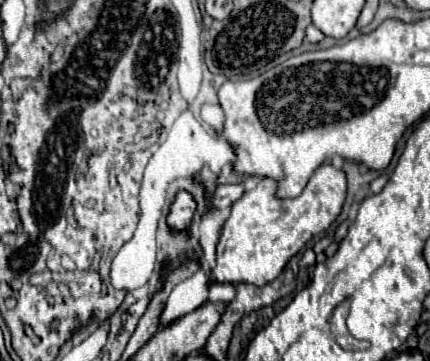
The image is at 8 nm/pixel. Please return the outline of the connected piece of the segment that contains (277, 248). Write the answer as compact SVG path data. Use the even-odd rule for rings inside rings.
M331 163L321 165L303 193L295 199L277 199L275 181L261 179L255 189L245 191L243 197L231 205L231 213L217 245L217 263L209 271L209 281L261 287L277 279L289 259L335 221L345 201L345 185L345 173L335 169Z

